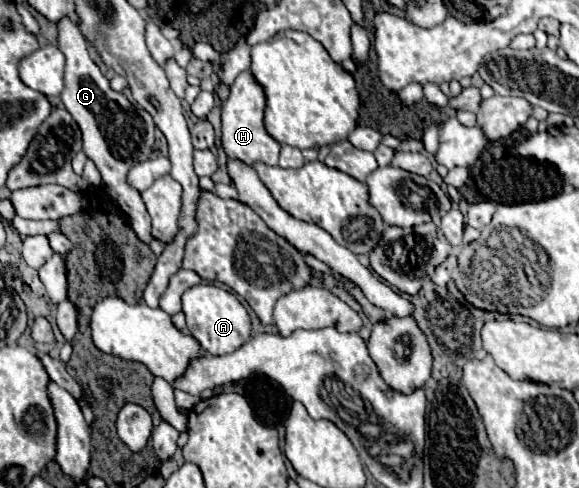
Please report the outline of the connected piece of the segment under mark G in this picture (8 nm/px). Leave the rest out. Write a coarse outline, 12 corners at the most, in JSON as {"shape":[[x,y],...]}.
{"shape":[[57,22],[61,100],[109,198],[149,244],[127,172],[153,156],[155,124],[109,86],[79,26]]}

